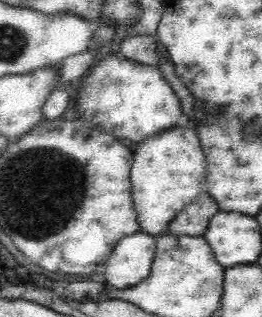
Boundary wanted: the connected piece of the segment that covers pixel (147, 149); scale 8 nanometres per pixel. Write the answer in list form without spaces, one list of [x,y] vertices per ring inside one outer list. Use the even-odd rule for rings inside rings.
[[[171,128],[145,140],[135,150],[135,160],[131,166],[133,202],[137,210],[140,230],[157,238],[165,232],[167,224],[175,218],[179,210],[191,204],[205,190],[205,156],[199,146],[199,138],[193,128]]]

